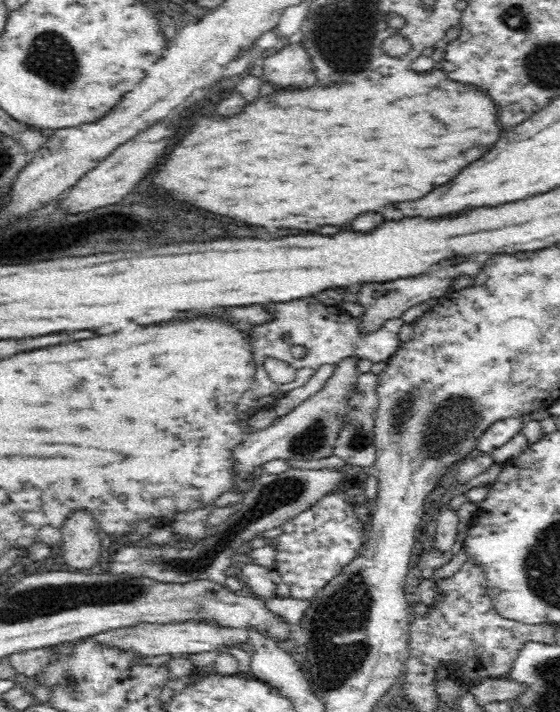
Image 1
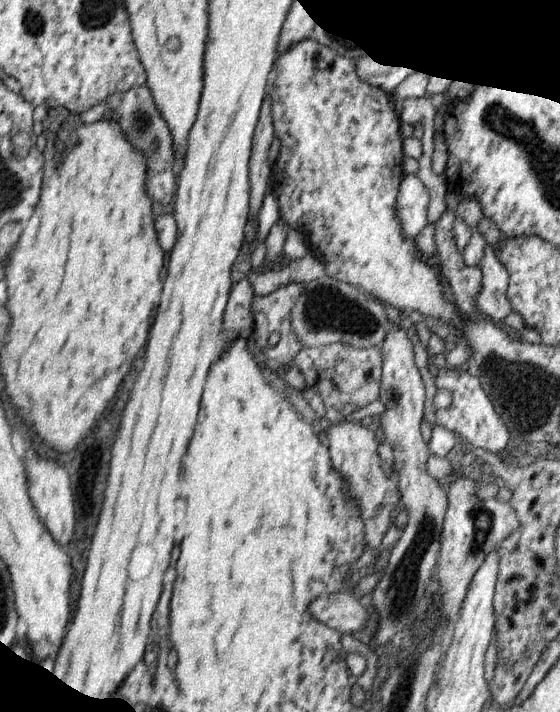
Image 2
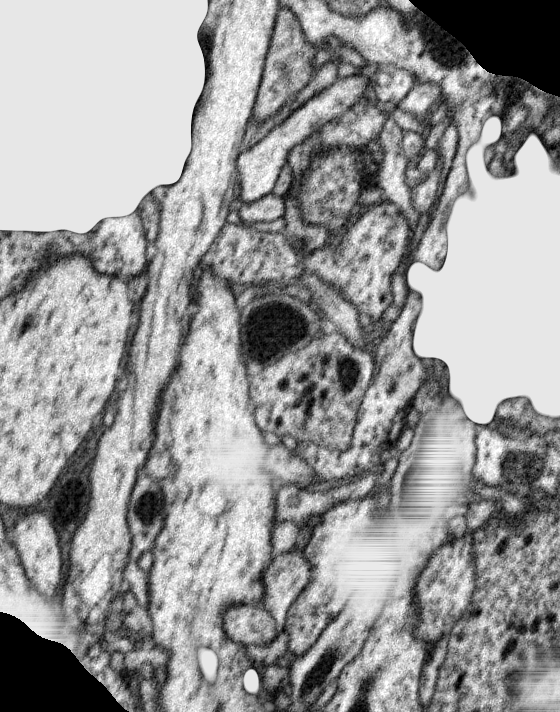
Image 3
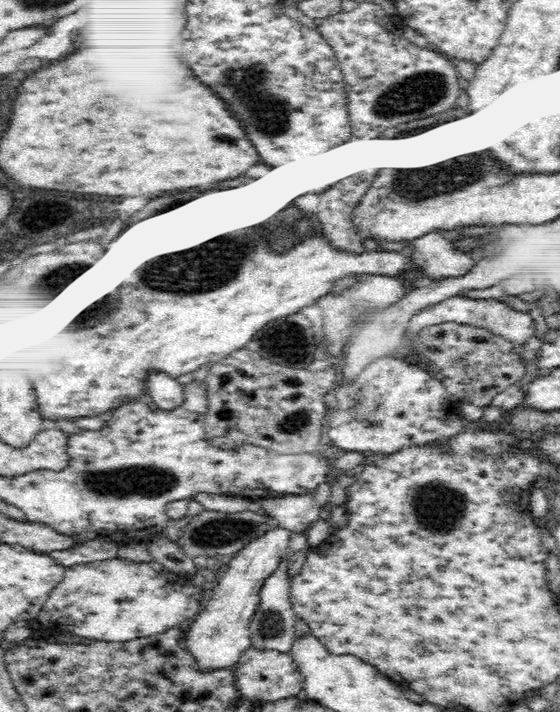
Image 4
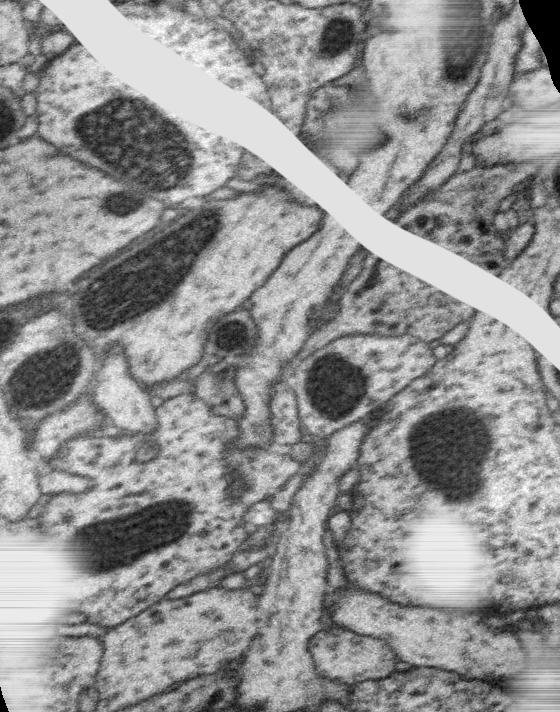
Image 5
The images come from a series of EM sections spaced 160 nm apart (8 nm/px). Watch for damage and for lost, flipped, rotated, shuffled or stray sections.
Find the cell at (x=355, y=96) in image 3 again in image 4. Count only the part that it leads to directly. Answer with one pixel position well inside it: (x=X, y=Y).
(x=435, y=254)

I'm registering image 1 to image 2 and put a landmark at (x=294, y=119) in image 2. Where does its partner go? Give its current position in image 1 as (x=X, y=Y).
(x=506, y=283)

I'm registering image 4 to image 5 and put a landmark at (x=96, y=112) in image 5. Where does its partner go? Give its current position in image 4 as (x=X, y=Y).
(x=211, y=40)

